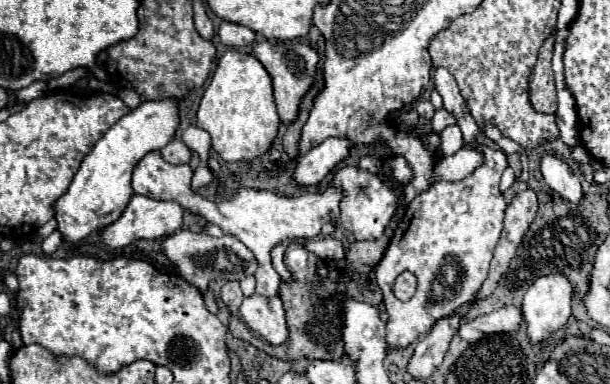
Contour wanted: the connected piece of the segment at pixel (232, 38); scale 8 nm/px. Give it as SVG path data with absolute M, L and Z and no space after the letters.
M221 22L221 26L219 26L219 38L221 38L223 44L239 48L239 46L249 46L249 44L253 44L255 32L249 30L249 28L245 28L245 26L241 26L241 24Z

